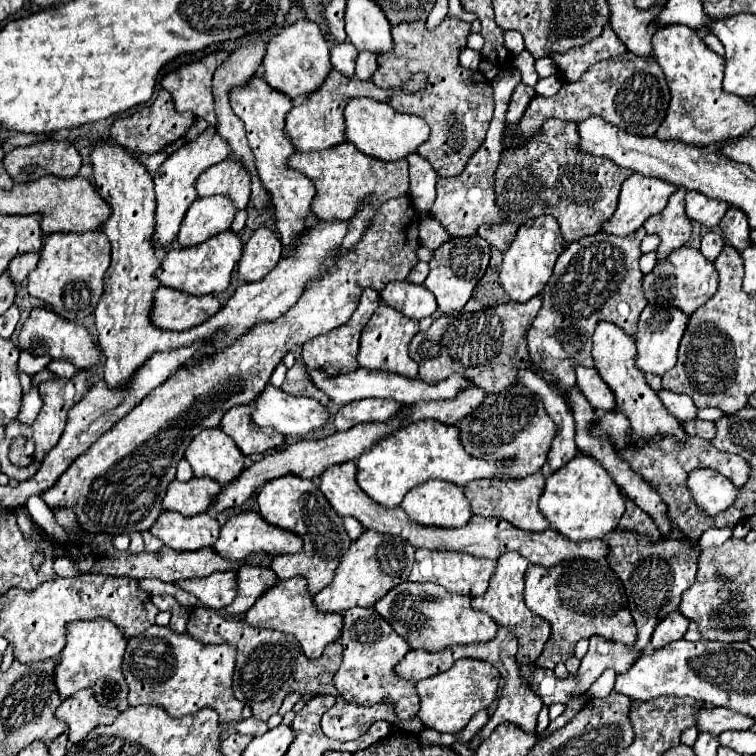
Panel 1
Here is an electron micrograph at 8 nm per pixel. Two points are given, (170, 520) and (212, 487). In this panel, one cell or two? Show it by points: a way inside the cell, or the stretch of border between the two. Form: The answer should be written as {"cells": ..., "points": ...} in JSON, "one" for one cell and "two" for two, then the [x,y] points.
{"cells":"two","points":[[163,510],[176,511],[176,513],[181,513],[185,516],[194,516],[199,515],[200,513],[210,512]]}

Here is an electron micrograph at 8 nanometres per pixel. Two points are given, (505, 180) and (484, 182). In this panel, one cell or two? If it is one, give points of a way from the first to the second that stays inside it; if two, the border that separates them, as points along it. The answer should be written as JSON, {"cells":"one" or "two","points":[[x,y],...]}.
{"cells":"two","points":[[477,236],[477,230],[481,226],[500,224],[505,219],[505,213],[500,209],[499,204],[496,203],[494,191],[494,175],[505,148]]}

